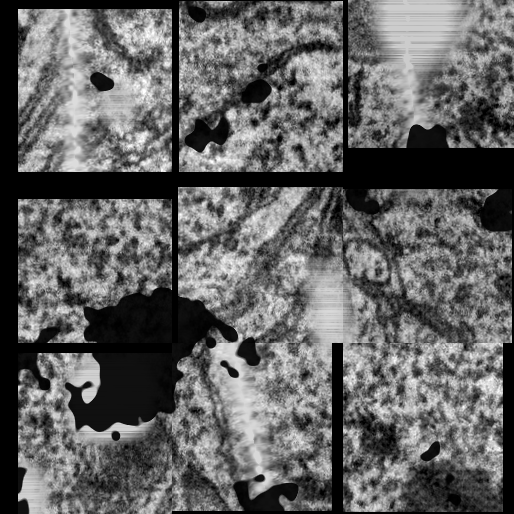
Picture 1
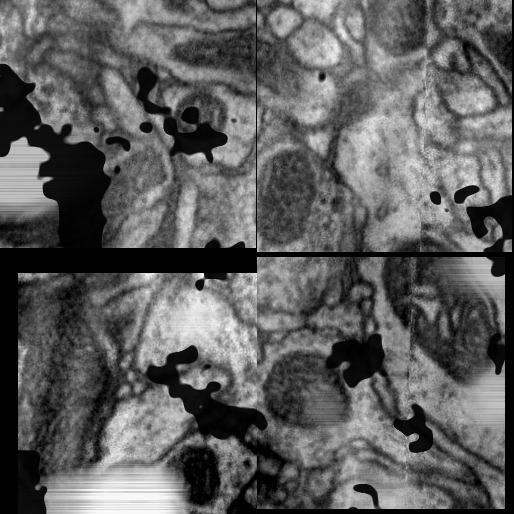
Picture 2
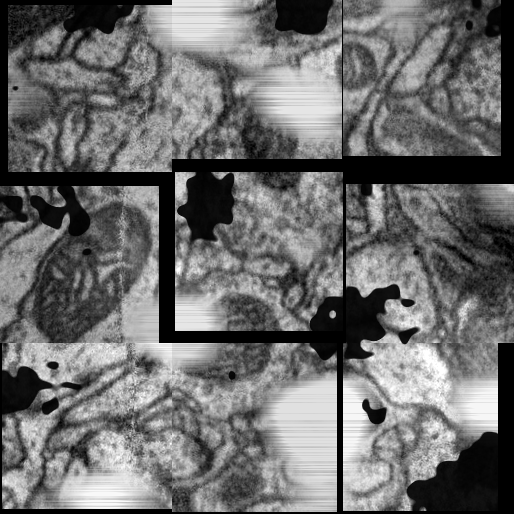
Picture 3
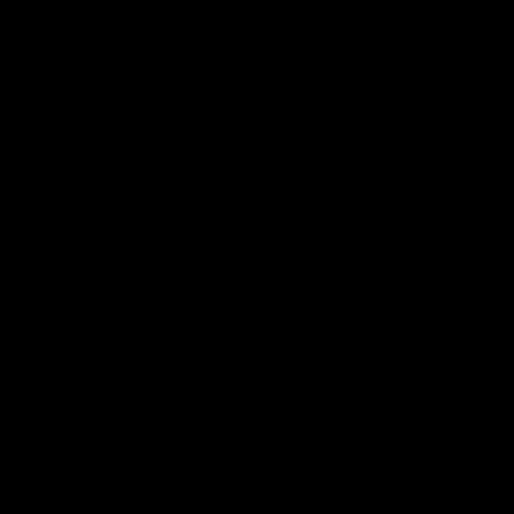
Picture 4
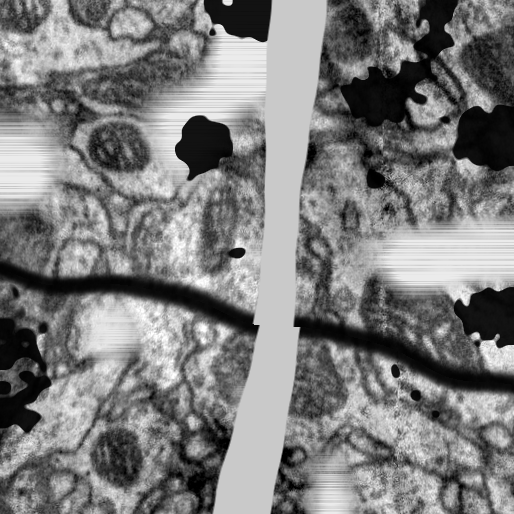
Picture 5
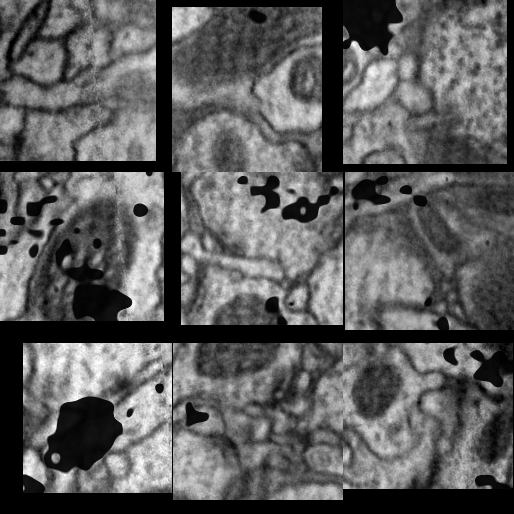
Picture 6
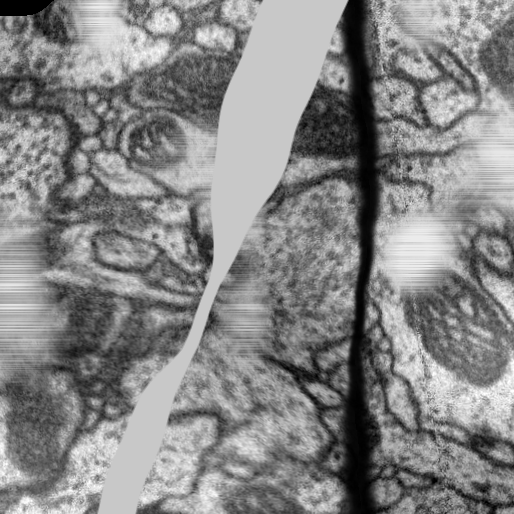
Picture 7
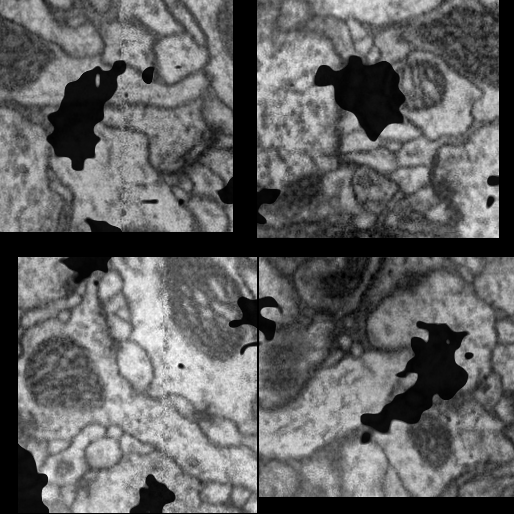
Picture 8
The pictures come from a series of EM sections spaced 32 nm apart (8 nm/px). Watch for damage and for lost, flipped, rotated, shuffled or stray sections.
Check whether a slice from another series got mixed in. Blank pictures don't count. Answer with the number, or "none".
1

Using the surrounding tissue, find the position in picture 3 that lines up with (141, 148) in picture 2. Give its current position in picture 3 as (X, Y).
(407, 101)

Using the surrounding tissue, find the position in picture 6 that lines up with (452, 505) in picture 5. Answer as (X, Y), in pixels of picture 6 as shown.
(117, 477)

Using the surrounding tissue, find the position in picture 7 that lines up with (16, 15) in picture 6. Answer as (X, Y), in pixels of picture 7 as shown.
(459, 50)

